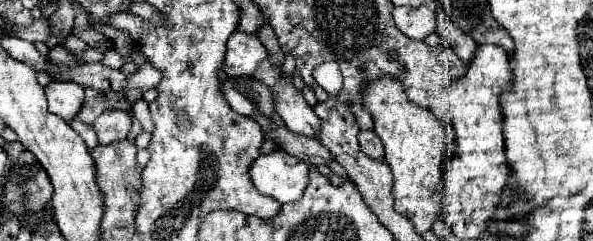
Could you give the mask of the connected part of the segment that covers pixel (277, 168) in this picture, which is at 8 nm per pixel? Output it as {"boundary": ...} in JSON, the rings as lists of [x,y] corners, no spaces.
{"boundary":[[[281,149],[269,155],[259,155],[251,165],[251,179],[259,193],[273,197],[279,203],[297,201],[307,187],[309,165]]]}

